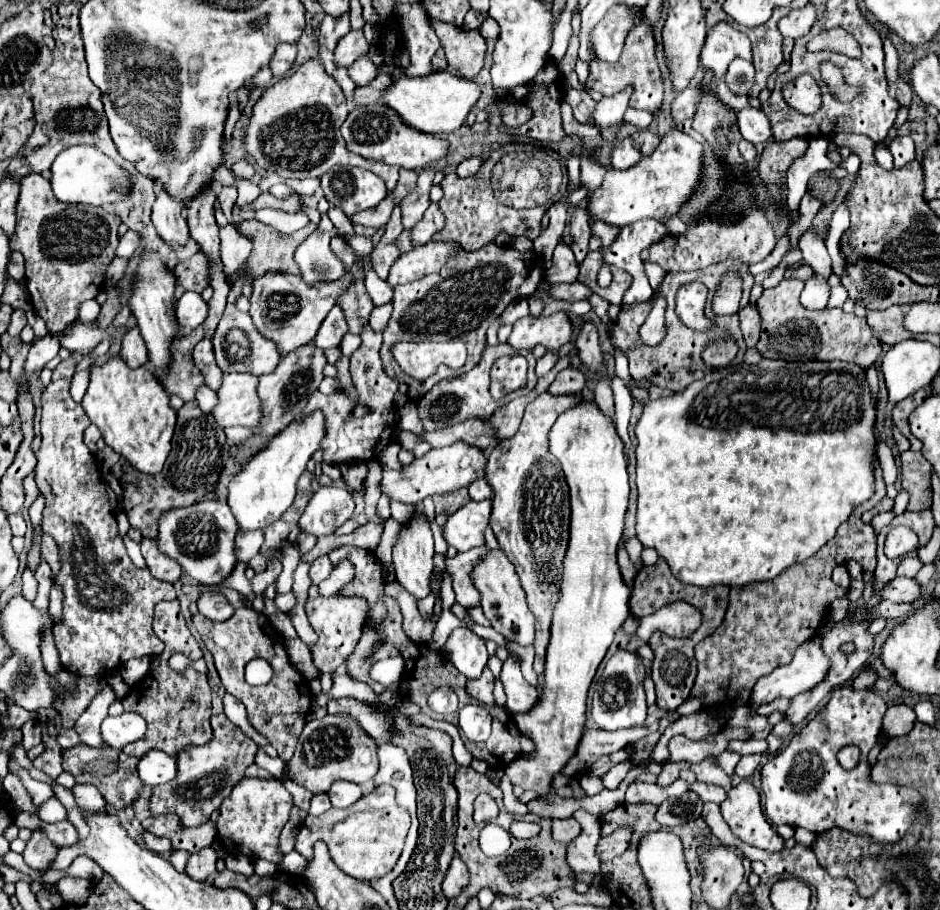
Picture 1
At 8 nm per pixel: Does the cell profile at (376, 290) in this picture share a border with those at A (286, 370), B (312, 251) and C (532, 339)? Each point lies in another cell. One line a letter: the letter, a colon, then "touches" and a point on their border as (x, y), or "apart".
A: apart
B: apart
C: apart

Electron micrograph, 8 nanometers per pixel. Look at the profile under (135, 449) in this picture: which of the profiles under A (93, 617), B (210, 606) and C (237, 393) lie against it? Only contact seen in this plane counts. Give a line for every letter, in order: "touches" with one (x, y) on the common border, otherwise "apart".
A: touches (86, 413)
B: apart
C: apart

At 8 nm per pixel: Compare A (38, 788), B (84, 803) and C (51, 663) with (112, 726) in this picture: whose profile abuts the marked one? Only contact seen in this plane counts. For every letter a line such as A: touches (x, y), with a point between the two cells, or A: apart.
A: apart
B: apart
C: apart

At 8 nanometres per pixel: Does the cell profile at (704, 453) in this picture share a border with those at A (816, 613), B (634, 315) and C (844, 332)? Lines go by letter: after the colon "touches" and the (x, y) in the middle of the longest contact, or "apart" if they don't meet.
A: touches (822, 545)
B: touches (692, 382)
C: touches (817, 359)

